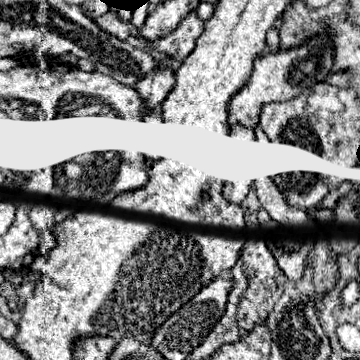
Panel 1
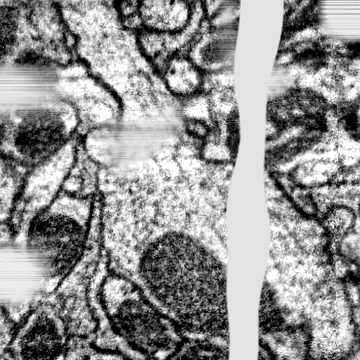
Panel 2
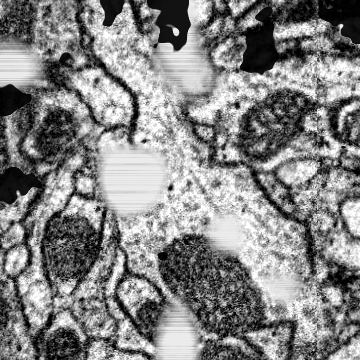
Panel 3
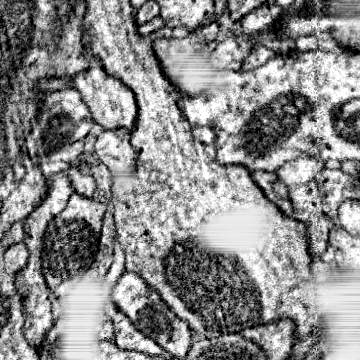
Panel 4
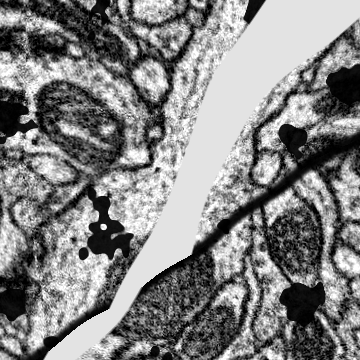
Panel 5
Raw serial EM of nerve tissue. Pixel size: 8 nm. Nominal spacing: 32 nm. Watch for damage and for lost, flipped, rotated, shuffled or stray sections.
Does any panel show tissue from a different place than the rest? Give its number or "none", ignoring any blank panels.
none

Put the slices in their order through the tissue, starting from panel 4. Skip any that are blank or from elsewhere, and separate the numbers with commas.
4, 3, 2, 5, 1

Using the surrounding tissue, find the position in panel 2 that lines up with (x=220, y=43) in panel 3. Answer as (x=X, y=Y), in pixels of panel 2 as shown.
(x=198, y=43)

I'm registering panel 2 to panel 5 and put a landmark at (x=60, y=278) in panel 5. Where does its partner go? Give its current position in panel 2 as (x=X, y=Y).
(x=313, y=272)

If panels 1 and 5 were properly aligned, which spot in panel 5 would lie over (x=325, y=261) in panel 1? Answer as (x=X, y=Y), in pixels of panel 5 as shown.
(x=331, y=282)

